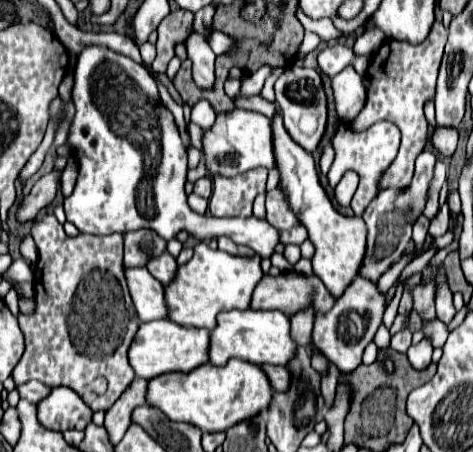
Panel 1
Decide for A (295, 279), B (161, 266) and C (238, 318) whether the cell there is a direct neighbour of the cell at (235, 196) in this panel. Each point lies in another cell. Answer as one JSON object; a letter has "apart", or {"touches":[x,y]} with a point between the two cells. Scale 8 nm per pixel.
{"A":"apart","B":"apart","C":"apart"}

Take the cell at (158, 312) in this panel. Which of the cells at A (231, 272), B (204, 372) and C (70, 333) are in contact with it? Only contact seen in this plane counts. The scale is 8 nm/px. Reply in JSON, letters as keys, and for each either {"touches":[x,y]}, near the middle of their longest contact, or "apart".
{"A":{"touches":[166,301]},"B":"apart","C":{"touches":[136,311]}}

